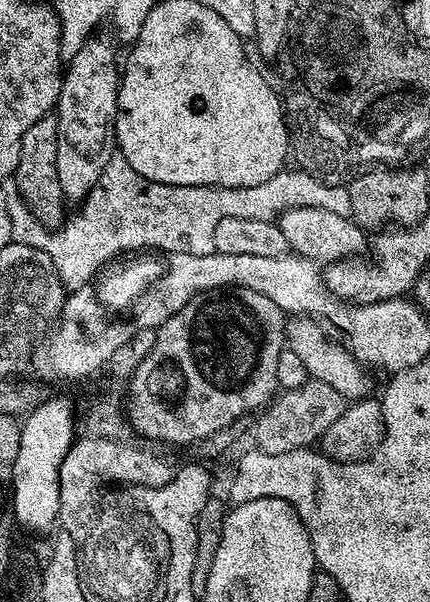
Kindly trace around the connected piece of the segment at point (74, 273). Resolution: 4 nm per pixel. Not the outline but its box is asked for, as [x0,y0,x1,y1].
[31,159,352,291]

